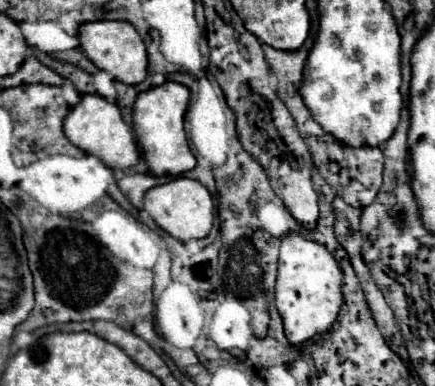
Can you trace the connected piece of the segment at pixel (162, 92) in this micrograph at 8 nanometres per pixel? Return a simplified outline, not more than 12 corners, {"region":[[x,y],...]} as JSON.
{"region":[[189,88],[137,96],[133,132],[155,176],[195,168],[183,128]]}

